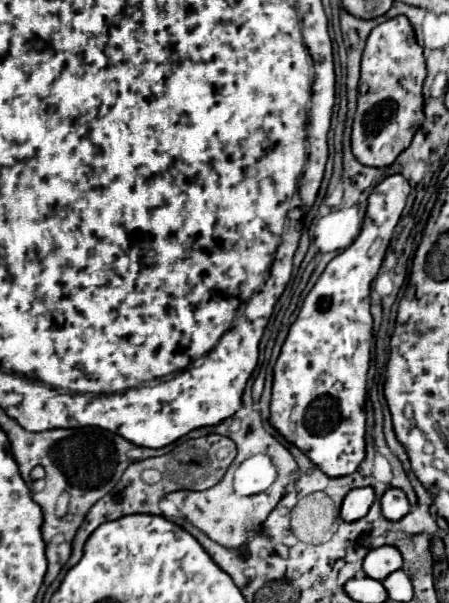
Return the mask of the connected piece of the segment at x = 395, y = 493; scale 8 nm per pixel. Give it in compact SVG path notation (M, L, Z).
M390 487L382 499L380 499L380 507L382 507L382 515L390 521L398 521L402 519L408 511L410 511L410 505L408 505L408 499L406 499L406 493L402 489L394 489Z

